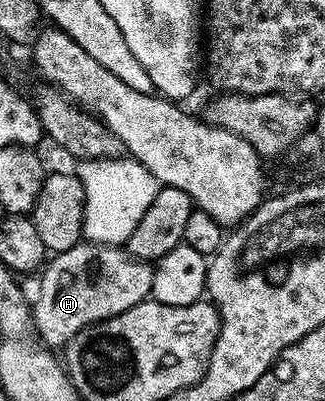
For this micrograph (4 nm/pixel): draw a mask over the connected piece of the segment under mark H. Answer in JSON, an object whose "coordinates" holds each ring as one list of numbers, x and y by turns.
{"coordinates":[[82,241,76,243,76,245,71,249,56,252,56,254,46,262,43,270,40,272,39,278,41,278,41,292,38,293,37,300,34,298,31,303,33,330,37,332,37,338,50,349,64,349,68,347,69,342,71,342,83,329,87,329,93,323,102,323,103,321,107,321,111,317,115,317,119,313,123,313,135,305,144,303,145,300,150,298,153,294,153,267,150,266,146,260,134,259,133,256,129,254,128,250,122,249,120,246,106,245,104,243]]}

